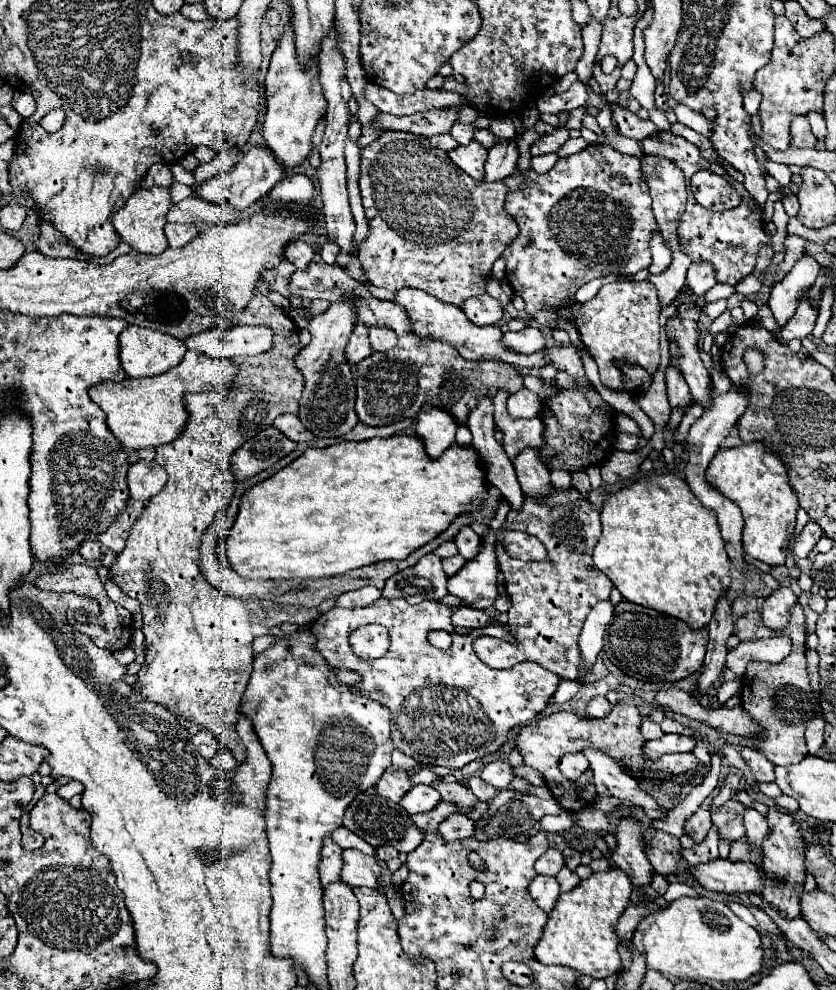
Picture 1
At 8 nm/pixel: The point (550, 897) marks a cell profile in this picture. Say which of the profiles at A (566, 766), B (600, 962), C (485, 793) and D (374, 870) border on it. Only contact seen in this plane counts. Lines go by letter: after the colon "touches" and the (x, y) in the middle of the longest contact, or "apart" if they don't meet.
A: apart
B: touches (554, 904)
C: apart
D: apart

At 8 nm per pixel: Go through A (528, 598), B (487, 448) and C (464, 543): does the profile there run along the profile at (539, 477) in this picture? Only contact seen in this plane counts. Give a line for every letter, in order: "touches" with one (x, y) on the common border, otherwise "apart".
A: touches (540, 496)
B: touches (516, 477)
C: apart

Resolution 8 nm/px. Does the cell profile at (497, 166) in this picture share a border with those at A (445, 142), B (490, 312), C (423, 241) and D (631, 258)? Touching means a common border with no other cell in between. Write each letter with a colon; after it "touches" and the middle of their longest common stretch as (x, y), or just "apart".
A: apart
B: apart
C: touches (492, 181)
D: touches (509, 175)

